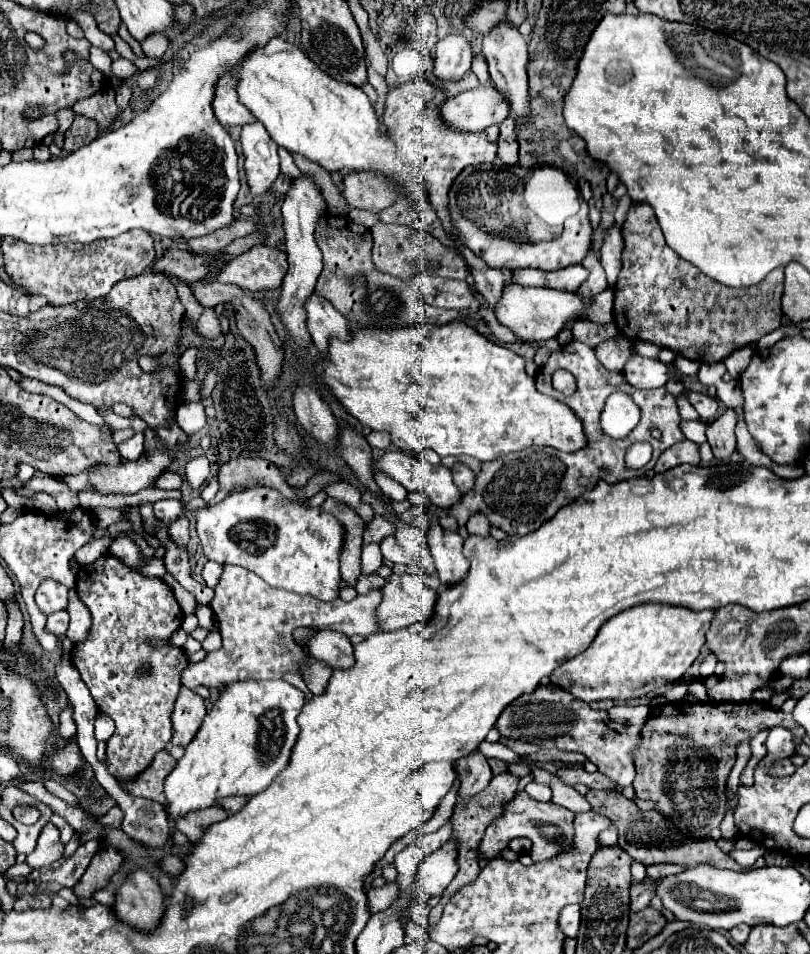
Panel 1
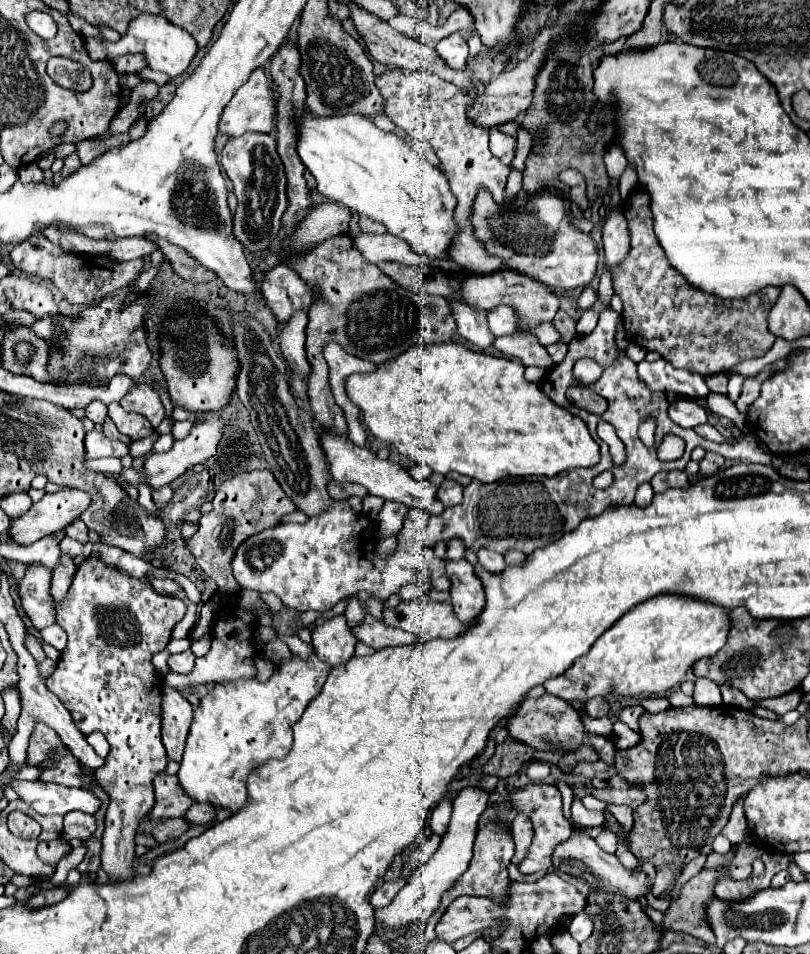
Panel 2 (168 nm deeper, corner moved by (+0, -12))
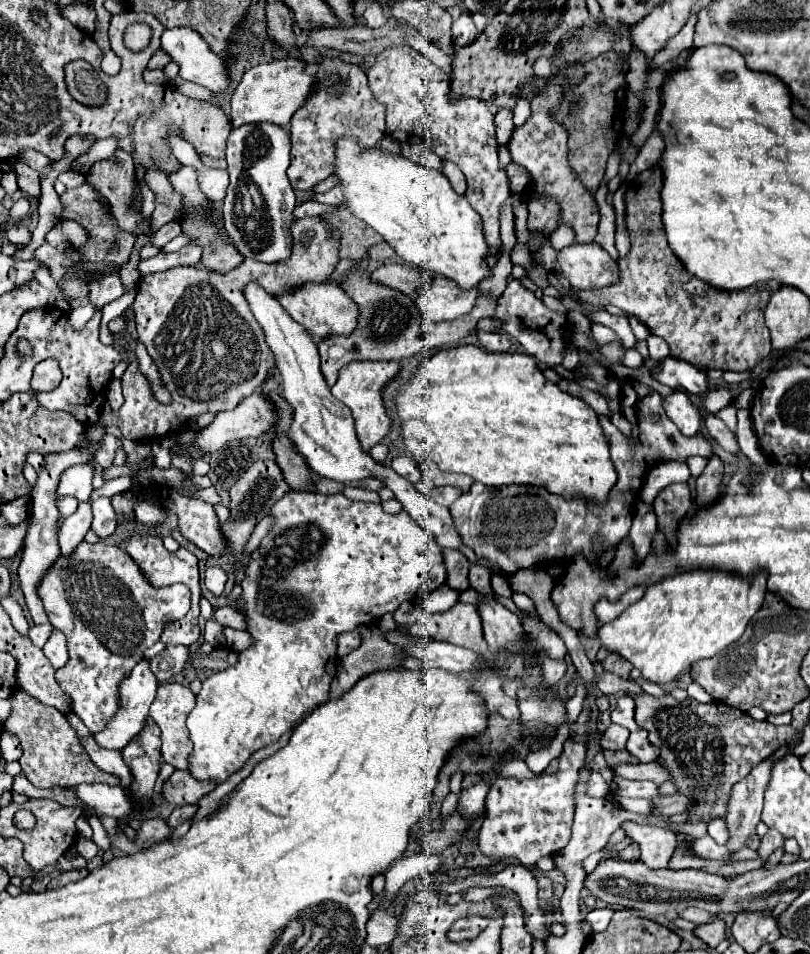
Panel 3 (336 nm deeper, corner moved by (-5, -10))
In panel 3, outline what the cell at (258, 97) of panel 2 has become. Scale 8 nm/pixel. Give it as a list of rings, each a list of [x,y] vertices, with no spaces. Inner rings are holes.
[[[283,58],[275,62],[263,62],[249,68],[231,98],[231,126],[239,128],[243,124],[271,122],[277,126],[287,126],[295,110],[305,104],[307,94],[313,90],[313,76],[303,72],[303,60]]]

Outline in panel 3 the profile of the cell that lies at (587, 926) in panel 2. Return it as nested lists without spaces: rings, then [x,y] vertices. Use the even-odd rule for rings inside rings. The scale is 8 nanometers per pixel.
[[[595,908],[595,910],[591,910],[591,912],[587,912],[587,916],[585,916],[585,920],[591,924],[591,932],[603,932],[607,926],[609,926],[609,922],[611,922],[611,916],[613,916],[613,910],[611,908]]]

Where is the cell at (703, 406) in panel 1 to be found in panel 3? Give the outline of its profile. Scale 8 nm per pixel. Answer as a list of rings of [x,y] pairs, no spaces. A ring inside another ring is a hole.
[[[675,390],[671,396],[667,396],[663,400],[663,408],[669,416],[669,420],[685,434],[685,436],[693,436],[703,422],[703,412],[701,408],[697,408],[689,396],[681,390]]]

